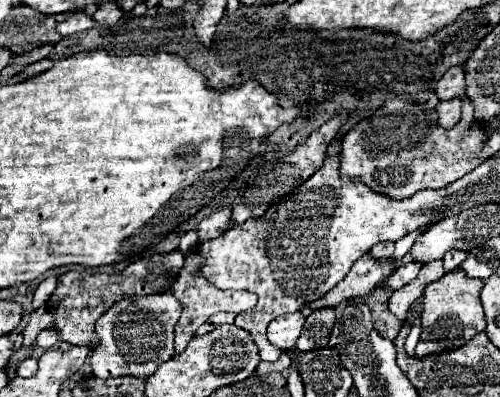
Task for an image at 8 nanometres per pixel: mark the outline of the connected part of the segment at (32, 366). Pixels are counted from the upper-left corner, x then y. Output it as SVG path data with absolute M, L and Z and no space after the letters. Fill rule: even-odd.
M26 358L26 360L22 360L22 362L18 364L16 374L22 376L22 378L30 378L30 376L36 374L36 370L38 370L38 362L36 362L34 358Z

